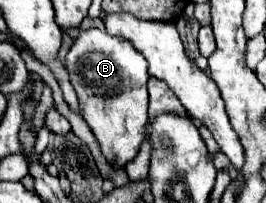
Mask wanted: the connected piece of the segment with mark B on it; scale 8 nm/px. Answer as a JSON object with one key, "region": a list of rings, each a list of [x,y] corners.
{"region":[[[100,28],[82,30],[66,54],[66,70],[82,106],[82,118],[96,136],[106,160],[114,158],[124,168],[136,158],[148,124],[148,62],[122,38],[114,38]]]}

